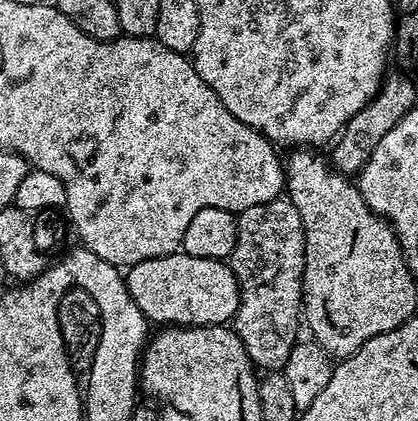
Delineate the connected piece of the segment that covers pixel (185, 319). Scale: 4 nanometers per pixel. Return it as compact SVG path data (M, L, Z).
M184 251L132 266L127 273L127 284L145 320L157 327L225 325L232 322L241 302L241 292L228 263L199 259Z

